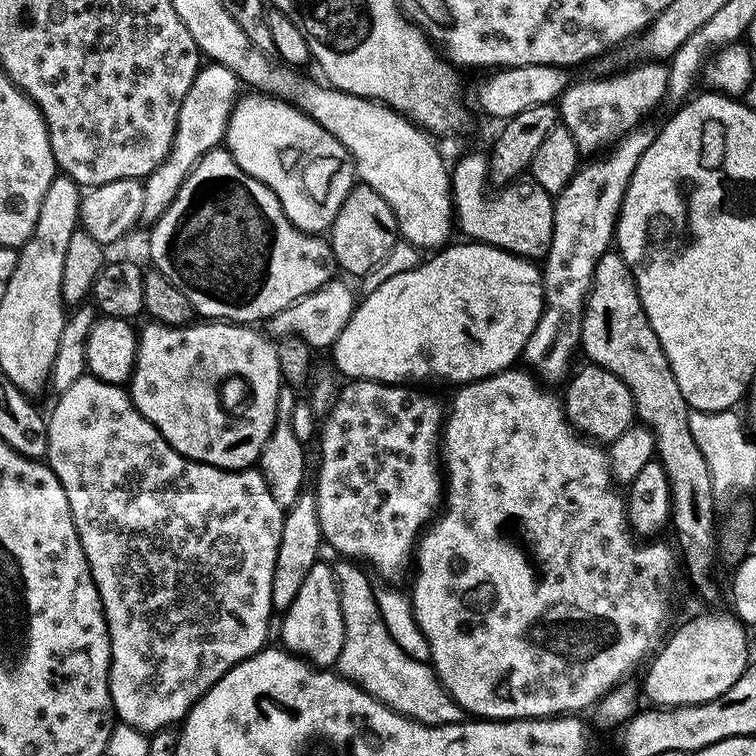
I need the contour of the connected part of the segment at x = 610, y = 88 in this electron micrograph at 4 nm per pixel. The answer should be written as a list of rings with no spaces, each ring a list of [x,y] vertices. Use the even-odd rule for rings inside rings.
[[[643,62],[621,76],[608,76],[593,84],[569,83],[566,89],[568,121],[566,127],[576,142],[577,153],[596,154],[616,143],[625,132],[641,127],[644,120],[668,94],[668,68]]]

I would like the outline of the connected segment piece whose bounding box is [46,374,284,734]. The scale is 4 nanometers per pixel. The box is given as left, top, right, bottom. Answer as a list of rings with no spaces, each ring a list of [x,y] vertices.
[[[85,374],[69,389],[59,393],[60,401],[52,408],[52,417],[47,417],[46,433],[48,462],[51,475],[64,488],[68,499],[68,509],[72,515],[80,545],[88,559],[88,569],[98,586],[100,601],[104,607],[104,617],[108,623],[108,637],[112,651],[112,665],[108,671],[108,685],[112,695],[112,711],[123,723],[131,725],[145,734],[155,734],[161,730],[179,725],[188,711],[208,693],[210,686],[218,682],[234,666],[260,651],[269,643],[268,619],[274,616],[272,607],[272,583],[274,582],[274,562],[278,558],[278,546],[284,518],[274,494],[270,494],[268,483],[259,471],[229,470],[215,468],[209,464],[198,464],[195,459],[181,454],[167,440],[155,431],[135,432],[136,424],[128,416],[116,416],[116,408],[129,407],[127,395],[120,393],[119,387],[97,380]]]

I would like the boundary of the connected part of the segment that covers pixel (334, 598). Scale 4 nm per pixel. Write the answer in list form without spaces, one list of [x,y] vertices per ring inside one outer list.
[[[318,562],[306,574],[306,582],[302,582],[302,590],[298,590],[298,598],[290,602],[288,609],[282,613],[280,636],[283,647],[287,651],[305,659],[313,666],[332,666],[342,654],[344,641],[344,623],[342,622],[342,606],[340,605],[340,588],[332,573],[332,564]]]

